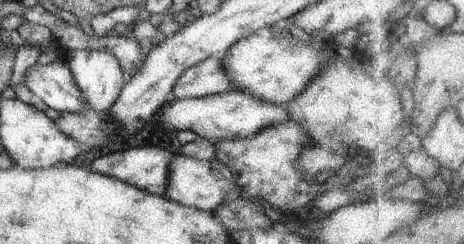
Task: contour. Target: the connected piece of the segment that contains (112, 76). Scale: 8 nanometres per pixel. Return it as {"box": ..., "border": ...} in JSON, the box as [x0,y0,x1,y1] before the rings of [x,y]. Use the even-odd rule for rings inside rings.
{"box":[69,49,127,110],"border":[[[107,49],[73,50],[69,63],[82,98],[92,110],[109,110],[127,80],[119,60]]]}

